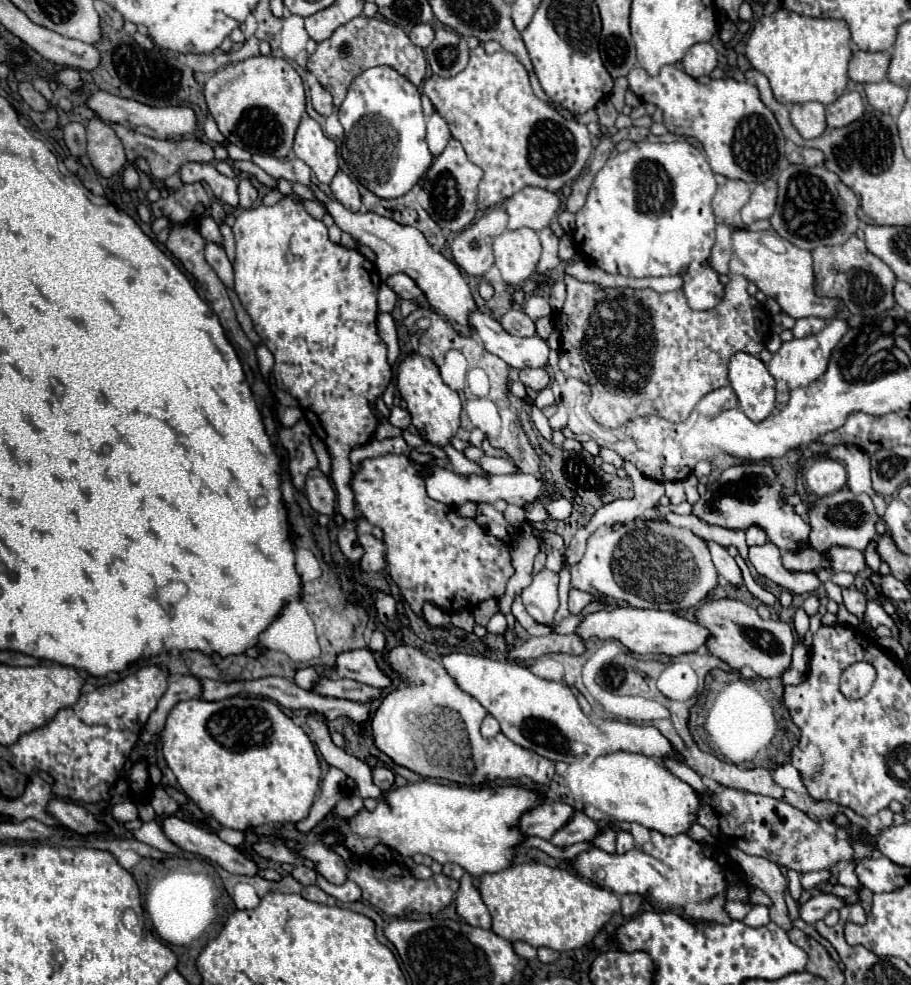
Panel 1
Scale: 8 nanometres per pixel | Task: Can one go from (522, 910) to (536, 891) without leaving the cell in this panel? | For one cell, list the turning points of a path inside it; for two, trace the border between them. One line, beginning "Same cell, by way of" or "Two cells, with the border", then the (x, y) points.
Same cell, by way of (528, 900)

